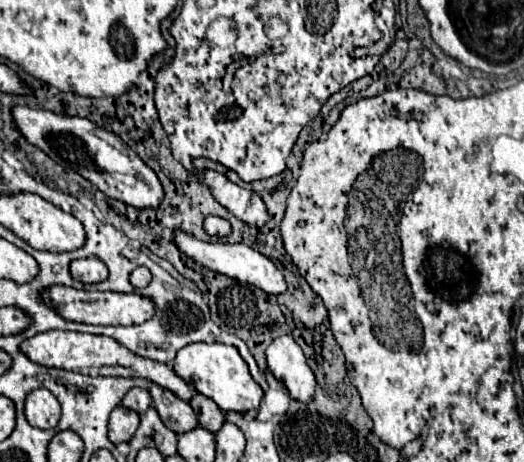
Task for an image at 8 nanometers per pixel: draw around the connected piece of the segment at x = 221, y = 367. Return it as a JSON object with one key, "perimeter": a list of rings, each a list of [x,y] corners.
{"perimeter":[[[205,342],[189,344],[189,346],[185,346],[185,348],[181,348],[177,352],[175,362],[173,362],[173,370],[183,380],[193,384],[193,388],[199,394],[215,400],[217,406],[223,412],[255,410],[259,406],[261,398],[263,398],[261,386],[249,374],[249,366],[241,358],[241,354],[239,354],[239,350],[235,346],[227,346],[227,344],[219,344],[219,342],[213,342],[213,344],[205,344]]]}

